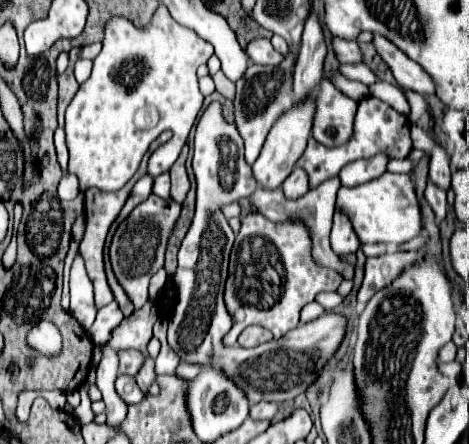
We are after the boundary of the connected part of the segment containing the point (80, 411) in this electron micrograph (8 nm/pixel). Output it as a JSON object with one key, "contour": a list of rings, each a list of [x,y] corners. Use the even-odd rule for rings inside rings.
{"contour":[[[85,383],[81,386],[82,388],[79,389],[81,402],[79,406],[74,409],[74,417],[76,417],[76,420],[80,422],[80,424],[88,424],[88,422],[92,422],[94,420],[94,412],[92,412],[91,408],[91,400],[88,396],[88,387],[89,384]]]}

